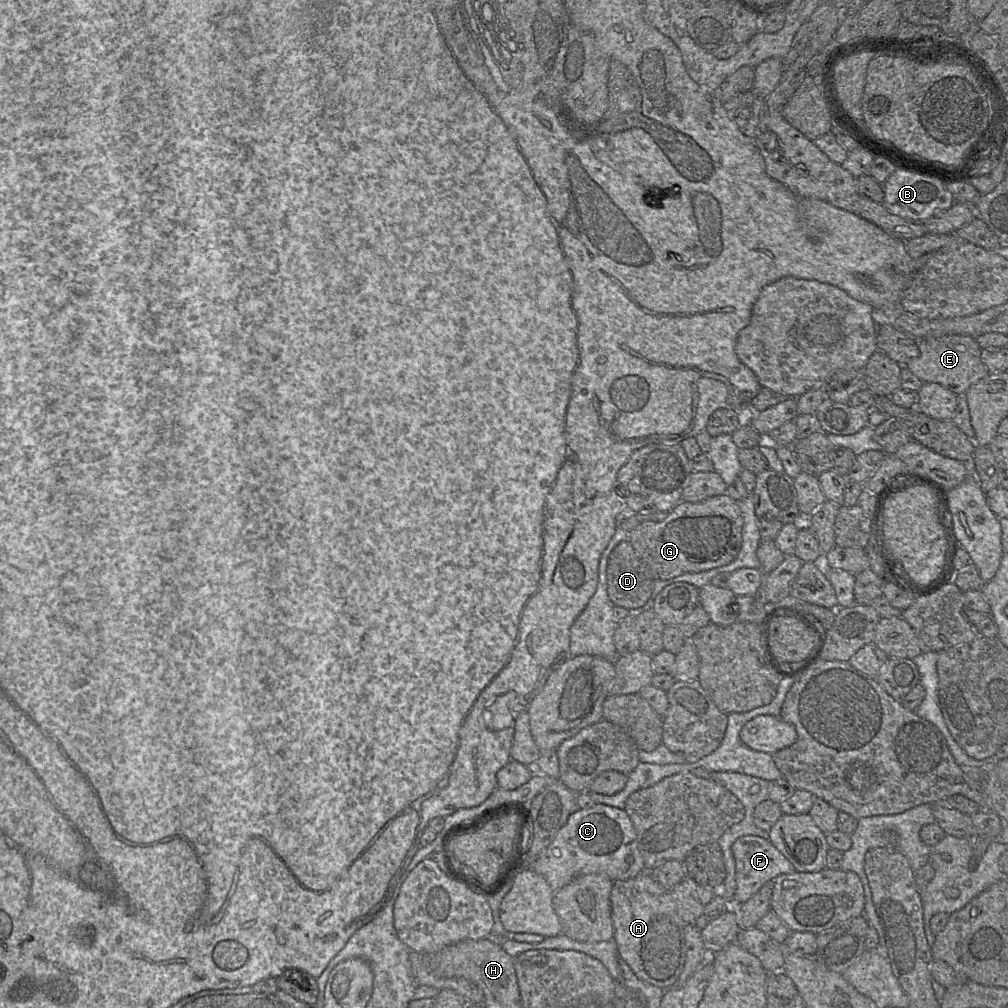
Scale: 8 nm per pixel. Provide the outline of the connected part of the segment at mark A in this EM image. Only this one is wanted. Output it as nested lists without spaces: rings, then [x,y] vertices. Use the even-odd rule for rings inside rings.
[[[649,873],[621,881],[614,881],[611,895],[613,940],[618,954],[635,975],[657,987],[669,989],[683,971],[686,960],[684,927],[670,894]]]

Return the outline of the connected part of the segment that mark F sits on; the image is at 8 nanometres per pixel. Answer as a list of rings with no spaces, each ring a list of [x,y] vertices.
[[[746,835],[738,838],[732,852],[735,859],[736,892],[731,902],[735,907],[755,895],[765,884],[772,883],[781,874],[792,874],[796,870],[790,861],[770,842],[759,836]]]

